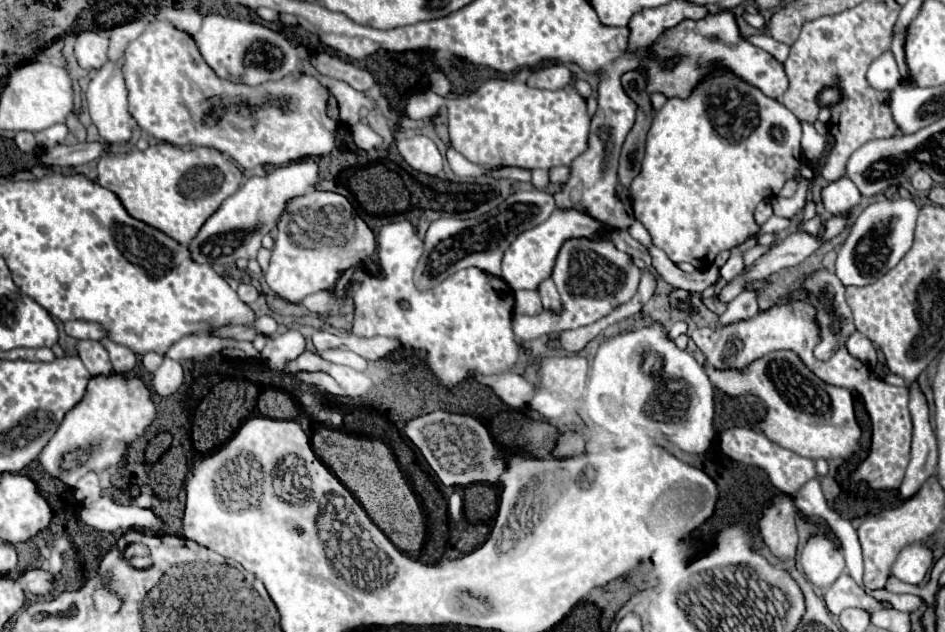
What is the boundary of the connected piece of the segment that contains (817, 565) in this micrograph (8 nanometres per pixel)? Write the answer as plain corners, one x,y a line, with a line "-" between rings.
815,533
807,539
805,549
801,551
801,565
805,575
817,585
831,585
845,569
843,551
825,535

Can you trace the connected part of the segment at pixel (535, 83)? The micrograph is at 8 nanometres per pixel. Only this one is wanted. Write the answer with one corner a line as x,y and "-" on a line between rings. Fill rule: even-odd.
551,65
545,69
537,69
527,79
529,87
537,89
561,89
571,81
571,71
567,65

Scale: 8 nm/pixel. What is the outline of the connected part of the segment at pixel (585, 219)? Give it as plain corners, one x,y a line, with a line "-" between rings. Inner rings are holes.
573,209
571,211
553,211
553,215
545,223
529,229
529,231
523,231
505,251
505,255
503,255
503,279
505,279
505,283
509,283
509,287
513,291
537,289
537,285
551,275
559,247
567,239
571,239
571,237
595,237
597,233
599,233
599,223
595,219
591,219
589,215
573,211

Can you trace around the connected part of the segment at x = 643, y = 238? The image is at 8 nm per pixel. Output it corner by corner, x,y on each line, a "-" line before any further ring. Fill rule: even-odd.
635,221
628,229
628,232
633,238
637,239
645,247
648,248
652,245
652,240
648,231
639,221

